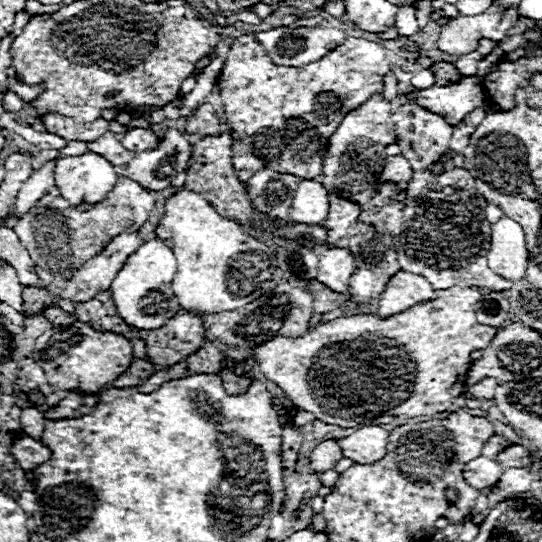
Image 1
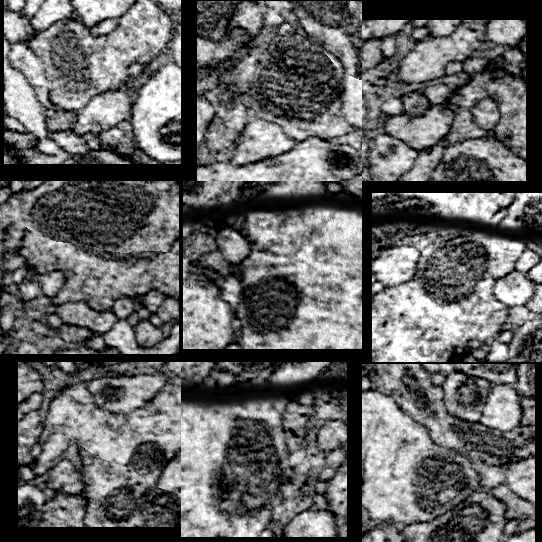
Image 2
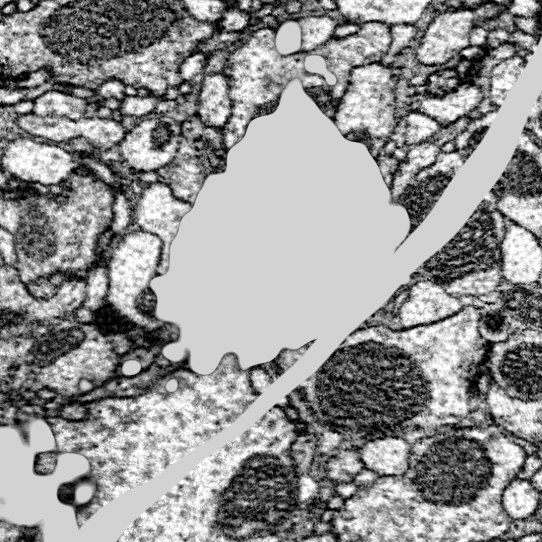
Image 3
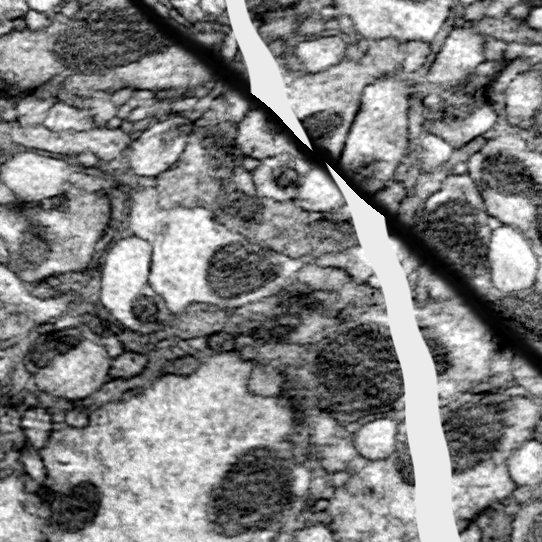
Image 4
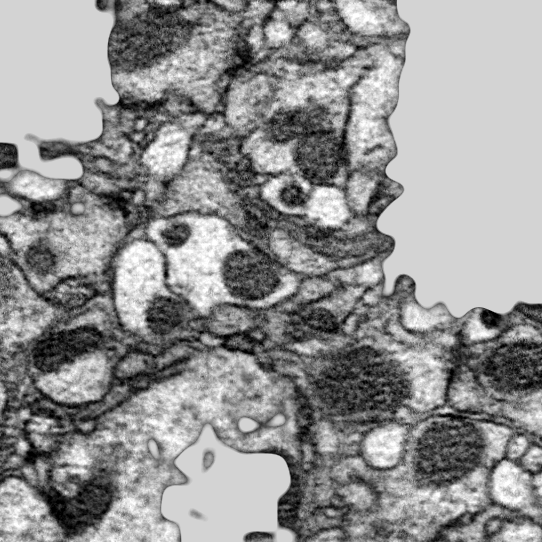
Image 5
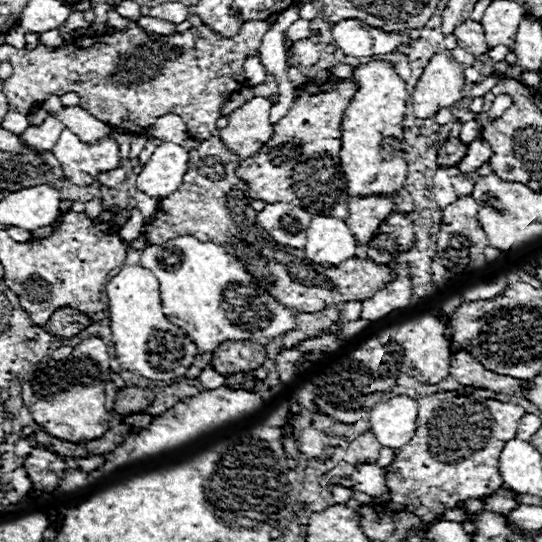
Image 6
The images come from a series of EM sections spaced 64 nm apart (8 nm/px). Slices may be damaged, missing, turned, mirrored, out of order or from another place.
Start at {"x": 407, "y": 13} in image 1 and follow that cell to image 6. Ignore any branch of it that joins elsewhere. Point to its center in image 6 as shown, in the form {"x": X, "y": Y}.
{"x": 312, "y": 178}

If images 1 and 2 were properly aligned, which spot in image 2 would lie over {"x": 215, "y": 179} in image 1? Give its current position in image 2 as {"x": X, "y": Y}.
{"x": 405, "y": 381}

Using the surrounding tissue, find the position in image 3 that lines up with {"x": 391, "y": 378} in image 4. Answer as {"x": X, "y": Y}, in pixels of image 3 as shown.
{"x": 398, "y": 397}

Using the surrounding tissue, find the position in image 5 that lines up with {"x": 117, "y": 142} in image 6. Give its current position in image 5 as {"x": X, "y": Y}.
{"x": 123, "y": 118}

